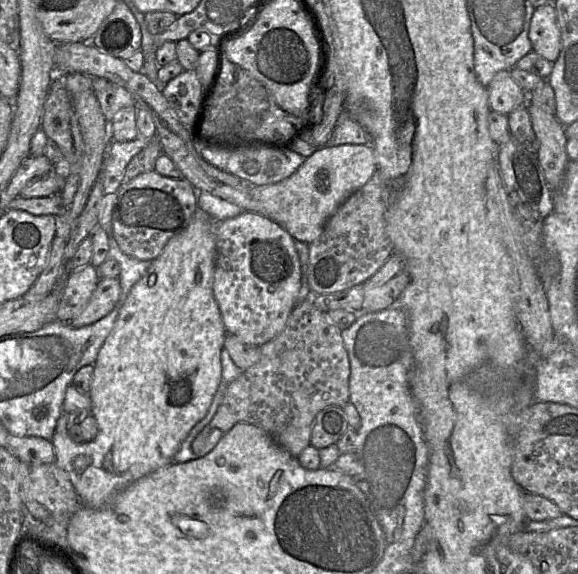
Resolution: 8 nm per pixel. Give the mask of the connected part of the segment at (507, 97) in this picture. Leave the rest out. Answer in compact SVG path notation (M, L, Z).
M509 70L497 72L487 85L490 109L509 115L515 109L526 106L528 94L511 76Z

